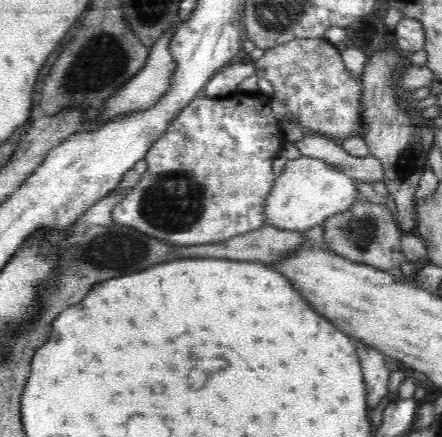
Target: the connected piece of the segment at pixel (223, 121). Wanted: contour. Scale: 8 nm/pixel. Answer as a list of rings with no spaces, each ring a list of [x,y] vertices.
[[[234,94],[230,98],[216,98],[214,102],[193,97],[148,149],[143,159],[147,168],[140,182],[127,190],[125,197],[114,206],[112,219],[180,246],[214,244],[265,227],[261,210],[276,180],[272,162],[280,155],[285,142],[279,120],[272,115],[270,99],[262,94],[260,98],[254,98],[254,94]]]

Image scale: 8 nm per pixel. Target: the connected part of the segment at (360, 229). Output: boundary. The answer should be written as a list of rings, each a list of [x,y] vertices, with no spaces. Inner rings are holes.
[[[354,201],[352,205],[321,222],[323,226],[322,241],[326,248],[348,260],[372,265],[374,268],[390,270],[406,264],[409,260],[400,249],[403,232],[392,220],[392,214],[386,208],[374,206],[370,202]]]

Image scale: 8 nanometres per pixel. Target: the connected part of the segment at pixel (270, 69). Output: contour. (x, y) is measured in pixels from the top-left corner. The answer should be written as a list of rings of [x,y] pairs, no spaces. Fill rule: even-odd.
[[[297,37],[286,44],[278,44],[268,48],[264,55],[254,62],[255,76],[267,80],[274,89],[273,98],[284,103],[291,115],[298,123],[309,128],[311,133],[317,132],[328,138],[347,138],[346,136],[363,138],[360,134],[359,124],[360,100],[364,94],[364,87],[359,78],[355,78],[347,71],[342,61],[340,51],[325,38]]]

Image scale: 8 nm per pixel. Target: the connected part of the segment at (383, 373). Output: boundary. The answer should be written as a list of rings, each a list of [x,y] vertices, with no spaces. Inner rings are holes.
[[[355,340],[356,348],[360,352],[363,379],[368,392],[368,406],[376,408],[380,400],[389,392],[390,370],[386,367],[384,355],[372,347],[366,346],[362,341]]]

